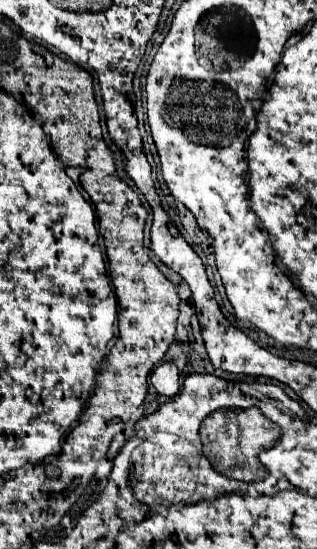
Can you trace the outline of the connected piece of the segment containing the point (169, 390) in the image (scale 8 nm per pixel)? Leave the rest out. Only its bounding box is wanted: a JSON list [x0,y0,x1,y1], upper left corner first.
[152,362,180,398]

